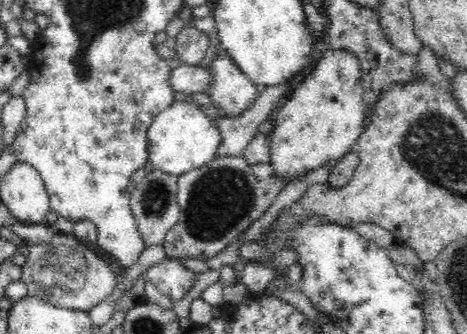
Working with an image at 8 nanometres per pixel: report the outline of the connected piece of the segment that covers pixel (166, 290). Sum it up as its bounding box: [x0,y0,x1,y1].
[145,257,198,301]

